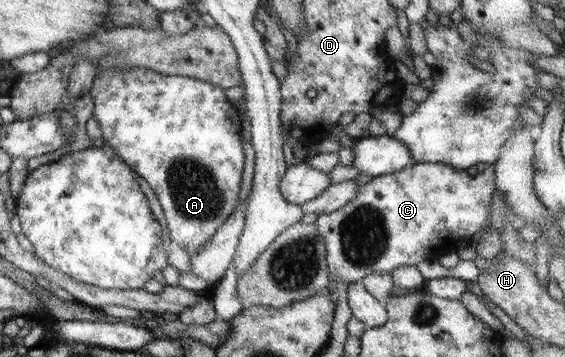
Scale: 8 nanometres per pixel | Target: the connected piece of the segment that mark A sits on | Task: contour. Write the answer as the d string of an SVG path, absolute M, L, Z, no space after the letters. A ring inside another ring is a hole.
M109 68L102 70L93 80L91 90L88 92L94 98L93 116L100 124L103 138L114 150L120 155L132 170L136 171L138 176L142 177L154 190L158 202L164 211L167 228L170 231L170 238L175 247L184 249L189 255L193 252L199 252L210 239L216 234L216 231L224 224L224 221L235 210L236 202L238 202L238 193L242 186L242 175L244 172L244 144L242 143L241 133L241 117L238 109L234 104L228 101L225 95L225 89L214 86L211 82L204 82L200 79L190 78L186 75L178 74L160 74L149 68L131 68L130 70L117 70L117 68Z

